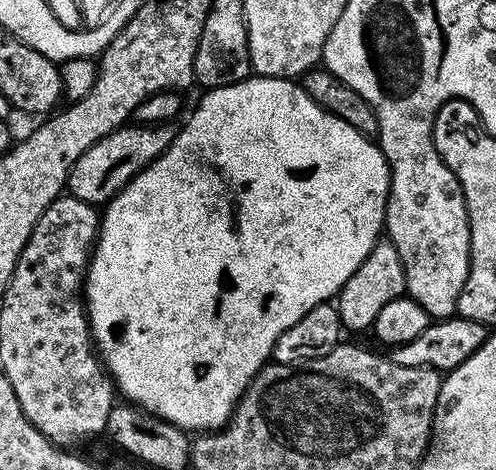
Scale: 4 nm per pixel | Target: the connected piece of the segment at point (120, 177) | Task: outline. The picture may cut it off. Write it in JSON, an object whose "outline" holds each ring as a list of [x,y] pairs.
{"outline":[[[125,123],[121,125],[110,135],[98,139],[98,143],[91,145],[82,155],[82,159],[74,163],[68,176],[67,192],[91,205],[103,206],[112,200],[114,194],[124,189],[126,183],[134,179],[134,175],[138,175],[148,164],[168,150],[170,143],[174,143],[176,131],[177,126],[172,123],[163,125]]]}

